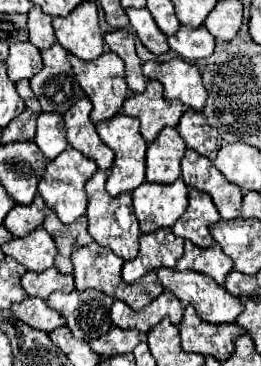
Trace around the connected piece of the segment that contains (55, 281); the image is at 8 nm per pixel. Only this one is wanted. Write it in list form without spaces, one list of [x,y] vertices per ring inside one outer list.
[[[47,268],[45,272],[37,274],[37,272],[25,272],[25,276],[21,278],[21,284],[25,288],[25,292],[29,296],[37,296],[47,300],[49,294],[63,290],[63,292],[73,292],[73,276],[71,274],[61,274],[57,272],[57,268]]]

